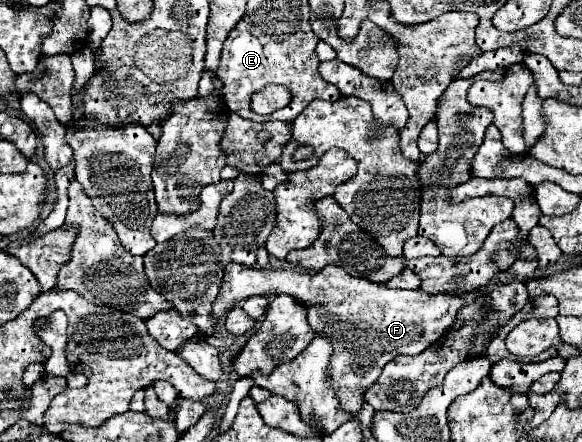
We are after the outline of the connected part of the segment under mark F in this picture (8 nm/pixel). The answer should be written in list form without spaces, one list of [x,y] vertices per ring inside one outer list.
[[[226,265],[220,295],[214,303],[214,321],[230,311],[238,301],[252,295],[286,293],[296,297],[306,313],[308,323],[316,335],[332,343],[332,357],[326,371],[326,383],[332,385],[340,407],[358,415],[364,405],[364,393],[376,383],[382,367],[396,355],[418,355],[434,341],[438,341],[458,307],[472,303],[478,293],[464,297],[456,295],[426,295],[424,291],[388,289],[386,285],[372,283],[364,277],[352,277],[338,265],[326,265],[320,271],[302,269],[254,269],[242,265]]]

